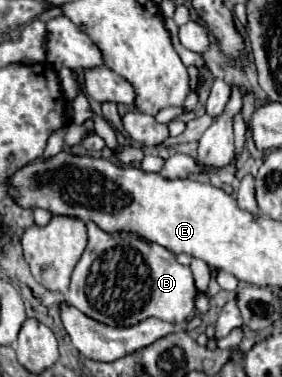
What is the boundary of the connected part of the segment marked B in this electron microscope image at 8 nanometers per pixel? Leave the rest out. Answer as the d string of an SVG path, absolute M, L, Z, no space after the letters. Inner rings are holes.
M86 223L86 227L88 247L72 273L66 299L72 307L110 327L130 327L148 317L180 325L196 313L192 271L190 267L180 265L174 253L140 237L122 243L116 235L104 233L94 223Z

